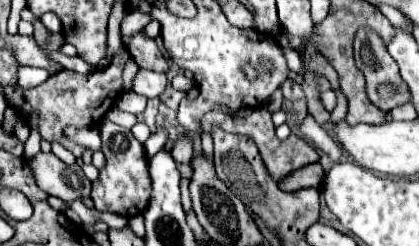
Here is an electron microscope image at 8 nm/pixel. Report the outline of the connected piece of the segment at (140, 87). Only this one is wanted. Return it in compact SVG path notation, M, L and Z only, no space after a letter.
M140 68L138 74L134 76L132 90L136 94L146 96L146 98L158 98L164 92L166 84L168 84L168 80L166 80L164 72L154 72L154 70Z

